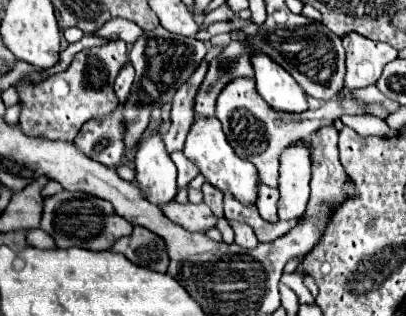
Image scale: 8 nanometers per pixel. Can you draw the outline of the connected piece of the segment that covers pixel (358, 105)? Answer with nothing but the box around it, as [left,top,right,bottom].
[215,78,389,188]

